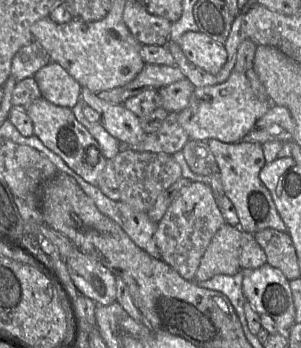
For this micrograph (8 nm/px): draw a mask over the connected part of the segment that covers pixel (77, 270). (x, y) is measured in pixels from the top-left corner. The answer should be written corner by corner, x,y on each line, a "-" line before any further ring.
75,249
65,263
70,278
82,294
103,306
116,301
116,277
96,258

